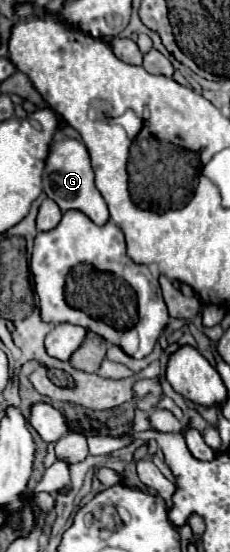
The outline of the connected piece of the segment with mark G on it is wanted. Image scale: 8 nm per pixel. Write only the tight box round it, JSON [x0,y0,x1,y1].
[43,137,109,225]

